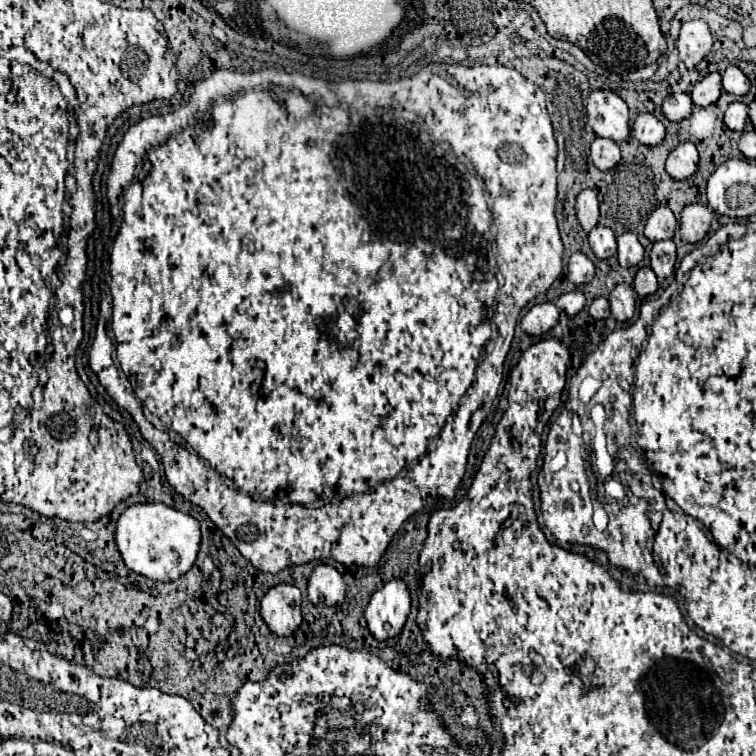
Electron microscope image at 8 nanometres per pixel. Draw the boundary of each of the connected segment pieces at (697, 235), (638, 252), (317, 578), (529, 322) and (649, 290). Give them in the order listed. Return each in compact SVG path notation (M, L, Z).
M689 204L685 206L683 214L681 214L681 240L683 242L691 242L697 244L705 238L705 234L709 232L713 220L713 210L709 210L705 204Z
M625 232L617 238L617 244L619 244L619 250L617 250L617 256L619 256L619 264L623 268L633 268L637 266L643 256L645 256L645 250L641 246L641 242L637 240L635 234L631 232Z
M319 564L313 570L309 578L309 600L315 606L337 606L345 600L345 582L333 566Z
M553 302L537 304L533 306L523 318L521 318L521 328L529 336L543 336L547 334L559 320L559 310Z
M641 268L635 276L635 282L633 282L633 288L639 296L651 296L657 292L659 288L659 282L657 282L657 276L653 274L651 268Z

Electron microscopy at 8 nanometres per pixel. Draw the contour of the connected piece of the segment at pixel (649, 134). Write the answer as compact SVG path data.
M639 114L633 124L635 138L645 146L657 146L665 140L665 126L653 114Z

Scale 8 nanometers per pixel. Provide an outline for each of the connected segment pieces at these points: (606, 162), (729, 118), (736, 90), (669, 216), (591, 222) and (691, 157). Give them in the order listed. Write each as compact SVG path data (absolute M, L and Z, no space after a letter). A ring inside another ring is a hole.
M595 138L595 142L591 144L591 158L599 170L603 170L603 172L611 170L621 160L619 146L609 138Z
M743 102L729 104L729 108L725 112L725 126L729 130L743 132L747 124L749 124L749 108L747 108L747 104L743 104Z
M731 64L731 66L723 72L723 88L725 88L729 94L743 96L743 94L749 92L751 82L749 82L749 78L747 78L737 66Z
M659 206L645 224L645 236L649 242L661 242L673 238L677 228L677 220L667 206Z
M583 190L577 196L577 218L585 232L591 232L599 222L599 200L593 190Z
M683 142L677 148L673 148L673 152L667 158L667 174L675 180L685 180L691 178L697 170L699 164L699 154L693 142Z

